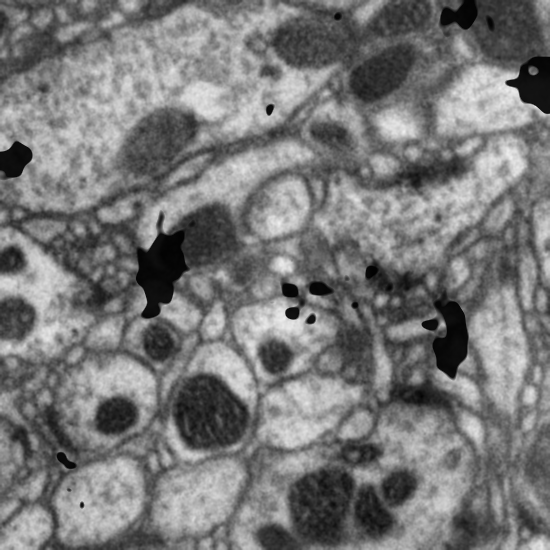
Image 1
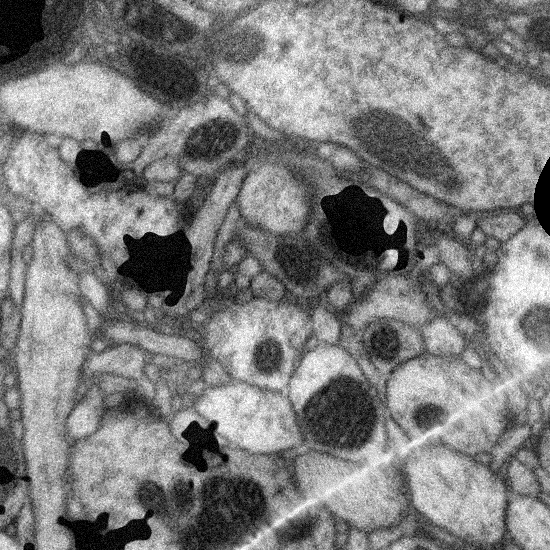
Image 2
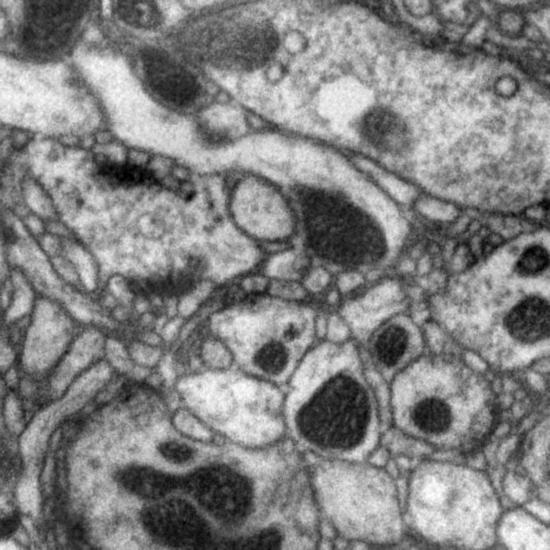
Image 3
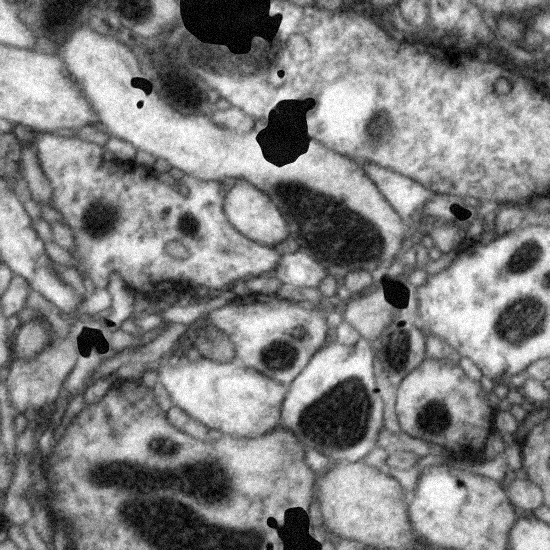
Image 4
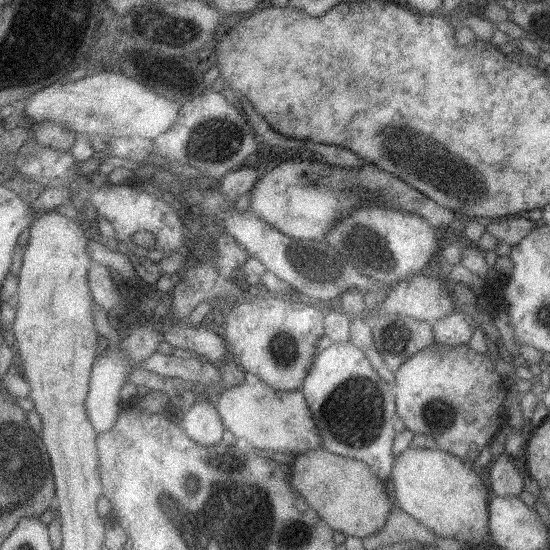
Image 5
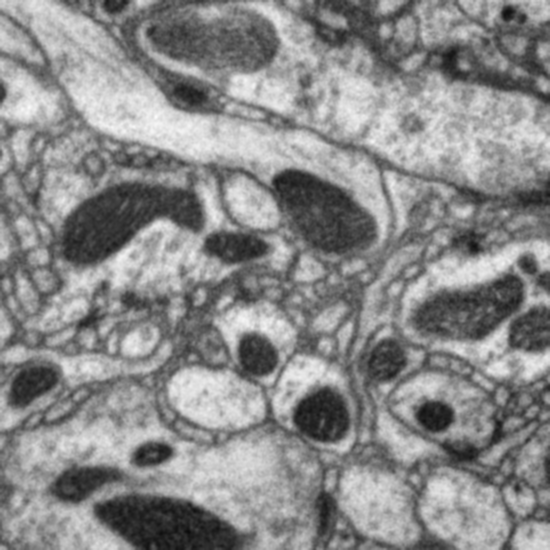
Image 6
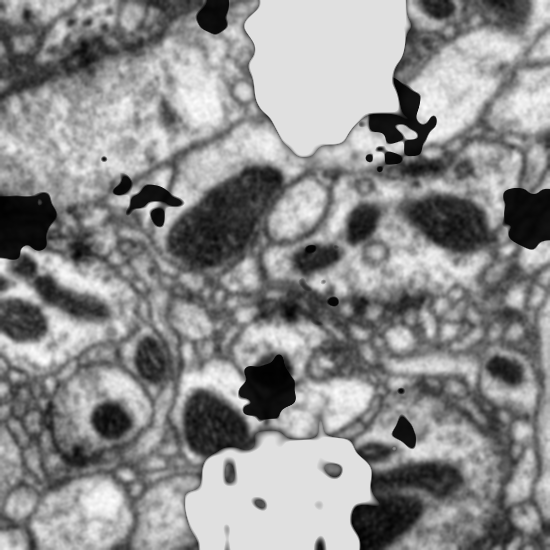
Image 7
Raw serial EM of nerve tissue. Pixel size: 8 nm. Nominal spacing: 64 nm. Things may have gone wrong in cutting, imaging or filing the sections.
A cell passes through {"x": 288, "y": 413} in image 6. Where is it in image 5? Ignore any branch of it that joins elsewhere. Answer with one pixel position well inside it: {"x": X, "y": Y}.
{"x": 354, "y": 410}

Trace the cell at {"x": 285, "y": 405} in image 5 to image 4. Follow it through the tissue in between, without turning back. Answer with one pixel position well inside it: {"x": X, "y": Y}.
{"x": 224, "y": 394}

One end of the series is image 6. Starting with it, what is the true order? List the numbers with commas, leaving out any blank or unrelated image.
6, 7, 4, 3, 1, 2, 5

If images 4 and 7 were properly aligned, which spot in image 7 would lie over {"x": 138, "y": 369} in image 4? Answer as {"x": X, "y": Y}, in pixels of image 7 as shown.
{"x": 398, "y": 381}

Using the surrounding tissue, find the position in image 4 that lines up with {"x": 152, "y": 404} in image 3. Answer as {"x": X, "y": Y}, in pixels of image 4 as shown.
{"x": 146, "y": 401}

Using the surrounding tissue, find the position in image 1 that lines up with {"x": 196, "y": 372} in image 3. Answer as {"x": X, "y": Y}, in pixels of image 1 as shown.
{"x": 353, "y": 372}

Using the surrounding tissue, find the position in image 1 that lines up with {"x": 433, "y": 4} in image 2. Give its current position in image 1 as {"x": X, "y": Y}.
{"x": 108, "y": 0}

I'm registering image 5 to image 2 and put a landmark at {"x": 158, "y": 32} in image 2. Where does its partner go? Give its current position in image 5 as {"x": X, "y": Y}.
{"x": 157, "y": 34}

